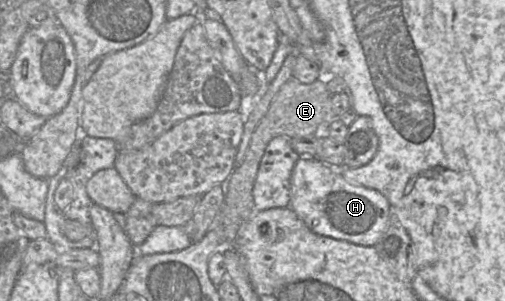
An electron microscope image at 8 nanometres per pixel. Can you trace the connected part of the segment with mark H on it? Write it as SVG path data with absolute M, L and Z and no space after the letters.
M300 157L299 160L296 162L292 174L291 174L291 201L290 201L290 207L292 210L297 214L297 216L315 233L322 235L322 236L329 236L335 239L339 240L345 240L357 245L362 246L374 246L380 239L380 237L383 235L384 231L387 228L388 221L390 214L392 212L392 207L387 200L387 198L378 192L377 190L366 188L360 185L356 185L354 183L351 183L347 179L345 179L342 174L339 172L338 169L334 167L341 167L341 166L330 166L320 160L318 157Z

